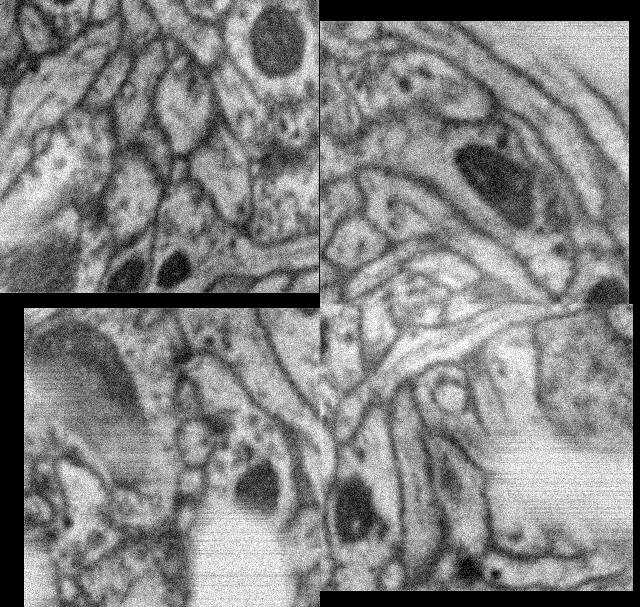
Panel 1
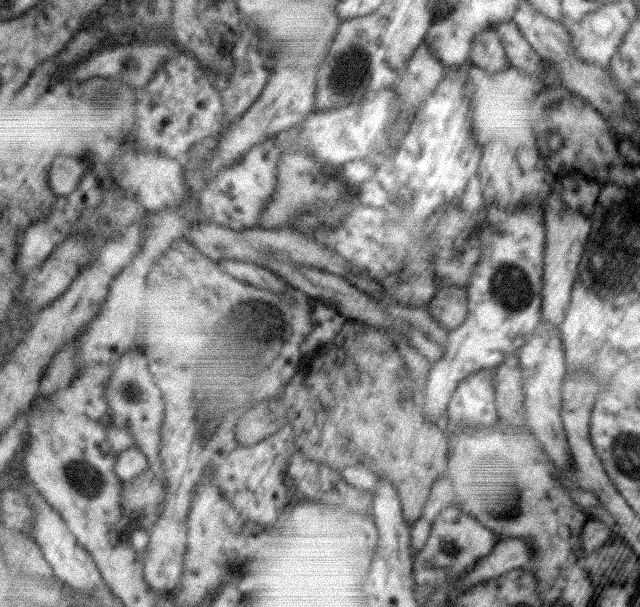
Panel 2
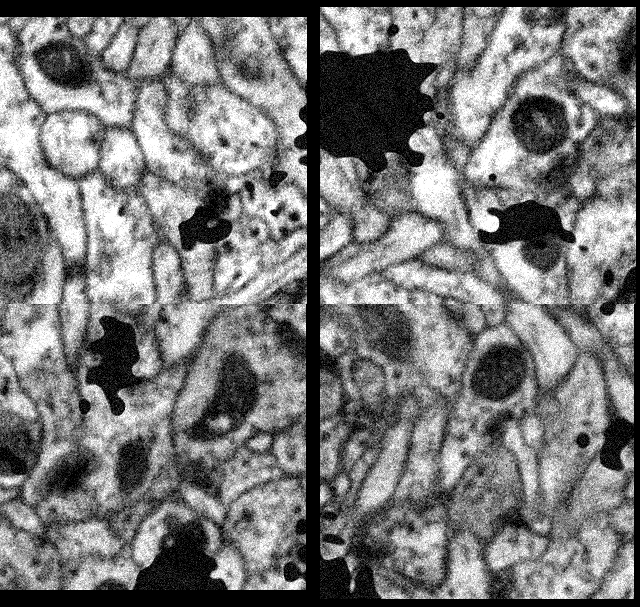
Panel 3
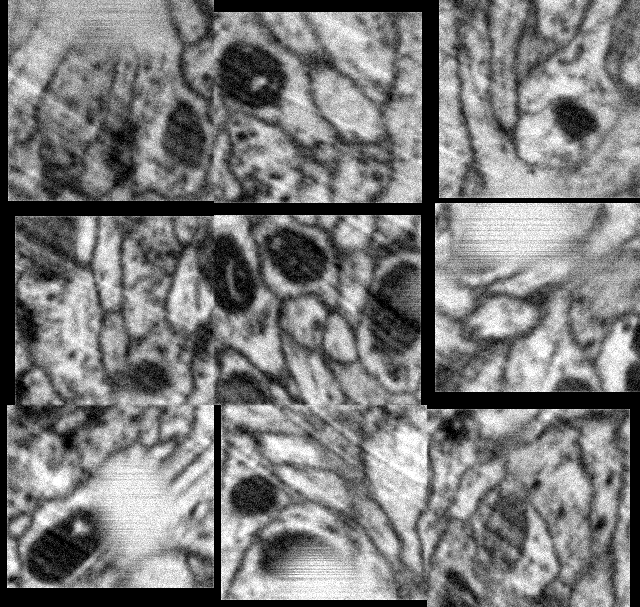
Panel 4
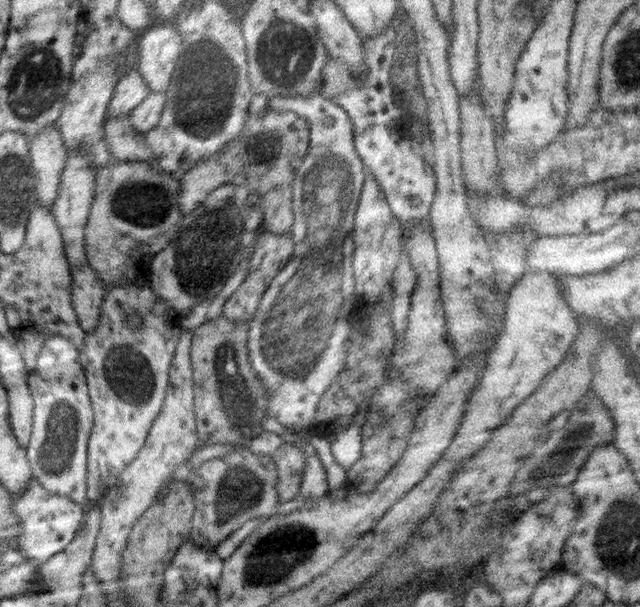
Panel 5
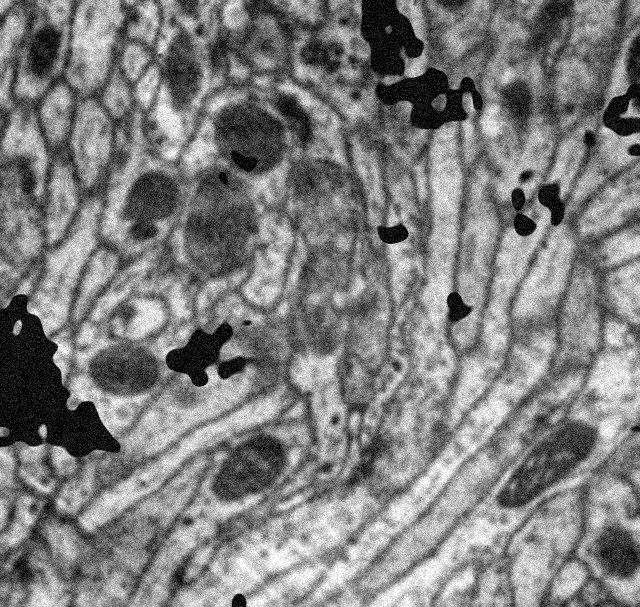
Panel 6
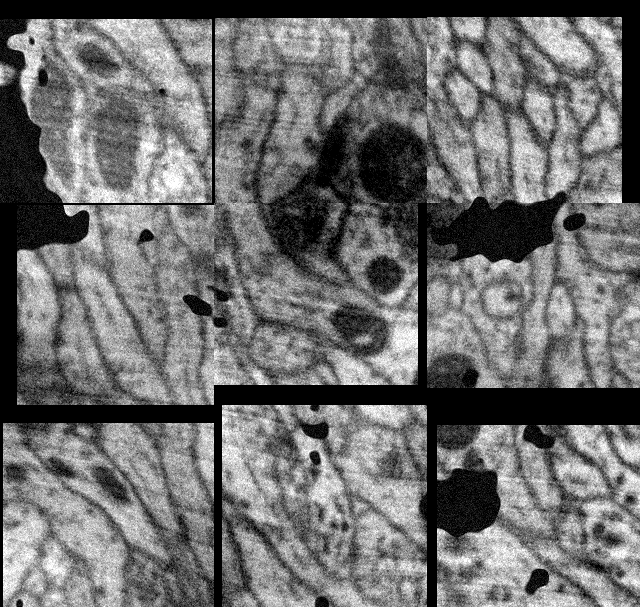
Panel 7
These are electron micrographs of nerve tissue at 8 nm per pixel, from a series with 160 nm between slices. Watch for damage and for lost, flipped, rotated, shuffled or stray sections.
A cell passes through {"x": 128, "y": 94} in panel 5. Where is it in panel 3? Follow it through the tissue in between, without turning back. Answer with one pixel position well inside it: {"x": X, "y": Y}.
{"x": 71, "y": 141}

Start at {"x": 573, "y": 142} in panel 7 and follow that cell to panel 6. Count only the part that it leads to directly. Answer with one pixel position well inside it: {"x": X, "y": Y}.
{"x": 63, "y": 203}

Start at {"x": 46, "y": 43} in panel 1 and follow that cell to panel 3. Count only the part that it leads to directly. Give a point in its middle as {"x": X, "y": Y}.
{"x": 60, "y": 73}

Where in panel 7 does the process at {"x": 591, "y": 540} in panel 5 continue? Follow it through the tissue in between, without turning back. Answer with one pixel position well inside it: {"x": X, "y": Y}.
{"x": 11, "y": 544}

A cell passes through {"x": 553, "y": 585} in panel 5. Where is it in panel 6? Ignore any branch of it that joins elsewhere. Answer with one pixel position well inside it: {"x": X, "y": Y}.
{"x": 567, "y": 583}

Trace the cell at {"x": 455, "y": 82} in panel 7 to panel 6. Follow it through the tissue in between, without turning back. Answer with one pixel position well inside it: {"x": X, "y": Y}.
{"x": 144, "y": 92}

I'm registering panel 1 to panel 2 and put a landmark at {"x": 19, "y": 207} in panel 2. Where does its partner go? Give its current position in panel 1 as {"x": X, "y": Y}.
{"x": 604, "y": 259}

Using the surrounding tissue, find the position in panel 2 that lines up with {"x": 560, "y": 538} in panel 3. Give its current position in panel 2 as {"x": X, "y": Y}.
{"x": 70, "y": 555}

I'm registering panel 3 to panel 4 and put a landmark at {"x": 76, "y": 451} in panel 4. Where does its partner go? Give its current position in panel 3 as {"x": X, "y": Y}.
{"x": 271, "y": 454}

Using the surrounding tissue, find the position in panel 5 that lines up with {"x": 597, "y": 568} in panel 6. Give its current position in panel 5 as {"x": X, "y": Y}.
{"x": 606, "y": 563}

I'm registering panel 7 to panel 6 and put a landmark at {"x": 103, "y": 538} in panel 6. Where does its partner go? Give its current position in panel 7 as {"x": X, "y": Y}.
{"x": 526, "y": 567}

